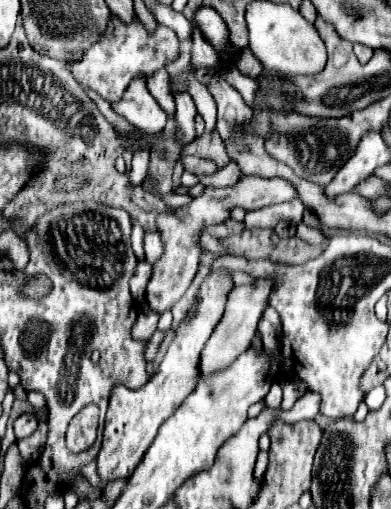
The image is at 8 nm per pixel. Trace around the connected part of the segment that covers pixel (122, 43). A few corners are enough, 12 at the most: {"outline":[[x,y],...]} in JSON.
{"outline":[[112,16],[70,70],[116,102],[136,74],[178,56],[176,34]]}

